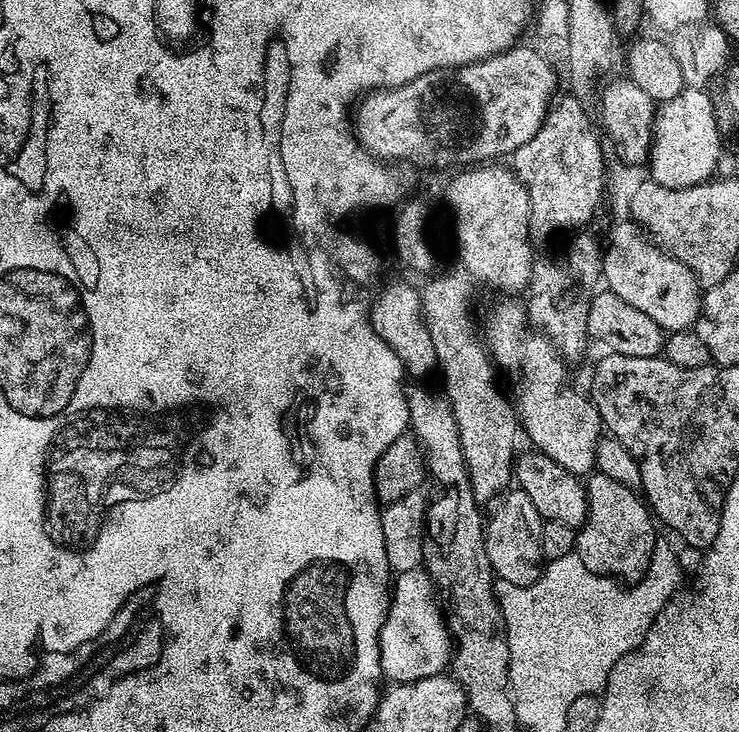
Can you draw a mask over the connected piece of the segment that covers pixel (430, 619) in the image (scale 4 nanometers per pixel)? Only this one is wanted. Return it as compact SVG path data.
M415 568L409 572L401 572L395 577L394 587L390 592L390 603L388 606L388 614L384 618L384 625L380 631L380 671L385 677L389 676L389 681L399 682L401 684L409 684L412 680L421 680L422 678L430 678L431 676L441 675L449 667L450 657L452 654L452 641L448 635L448 625L444 619L441 605L438 603L437 593L434 591L432 580L427 571Z

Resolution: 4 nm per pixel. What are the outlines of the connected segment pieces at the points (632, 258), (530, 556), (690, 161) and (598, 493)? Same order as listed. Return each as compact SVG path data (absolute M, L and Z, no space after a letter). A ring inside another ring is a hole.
M628 218L614 225L603 258L603 283L607 291L622 298L622 302L630 302L634 310L642 310L642 314L654 318L654 322L658 322L658 326L668 334L682 332L695 325L702 299L702 287L697 276L649 239L640 225Z
M519 486L505 491L492 510L492 520L490 516L484 530L484 549L495 579L514 586L530 586L539 578L546 556L542 547L545 520Z
M685 87L676 98L661 103L656 109L650 153L651 179L670 188L707 184L717 175L720 148L722 152L722 137L713 97L705 89Z
M601 472L587 477L586 491L588 519L576 533L574 554L586 570L599 576L611 576L624 582L639 580L648 569L658 543L652 509L637 489L622 486L622 482L614 482L614 478L606 478Z

